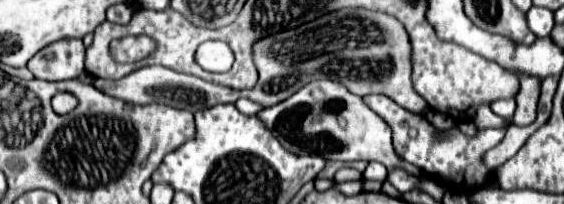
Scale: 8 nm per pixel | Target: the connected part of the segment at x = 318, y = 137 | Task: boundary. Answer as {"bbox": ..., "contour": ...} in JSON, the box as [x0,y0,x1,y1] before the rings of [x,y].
{"bbox":[259,79,421,177],"contour":[[[331,79],[311,81],[289,99],[263,109],[259,115],[265,119],[269,131],[273,131],[279,143],[295,155],[321,155],[325,159],[339,161],[379,161],[387,169],[403,167],[405,171],[421,177],[417,167],[397,157],[391,143],[391,127],[365,105],[363,97],[353,95],[341,83]]]}

